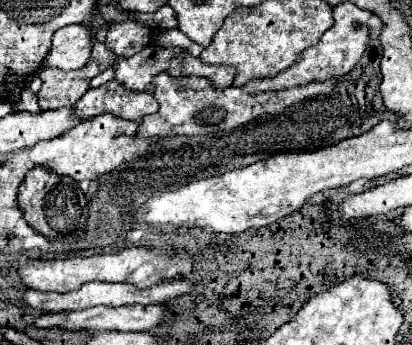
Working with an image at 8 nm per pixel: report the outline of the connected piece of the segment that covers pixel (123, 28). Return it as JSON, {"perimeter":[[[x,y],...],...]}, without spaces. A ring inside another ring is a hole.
{"perimeter":[[[127,17],[121,23],[113,23],[109,27],[105,45],[117,57],[131,57],[143,51],[151,43],[153,29],[135,21],[135,17]]]}

